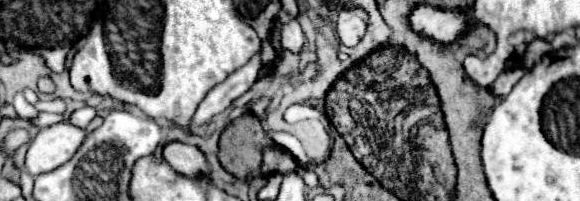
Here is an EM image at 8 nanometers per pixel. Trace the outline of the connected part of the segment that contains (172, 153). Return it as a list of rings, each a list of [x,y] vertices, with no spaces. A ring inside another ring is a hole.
[[[174,141],[163,148],[164,161],[180,175],[188,179],[196,179],[198,175],[208,175],[212,173],[206,155],[196,147],[183,142]]]

